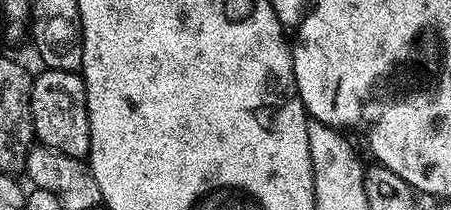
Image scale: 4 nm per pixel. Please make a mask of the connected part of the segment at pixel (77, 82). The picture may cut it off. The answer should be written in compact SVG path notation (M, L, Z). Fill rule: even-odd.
M42 69L31 88L31 120L36 141L40 145L82 160L89 157L89 113L85 95L85 79L77 72Z

